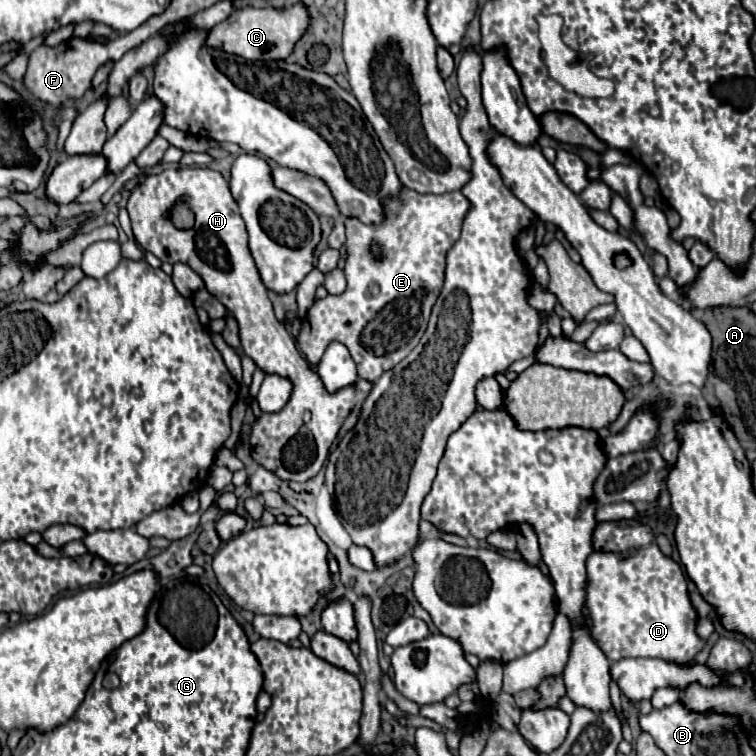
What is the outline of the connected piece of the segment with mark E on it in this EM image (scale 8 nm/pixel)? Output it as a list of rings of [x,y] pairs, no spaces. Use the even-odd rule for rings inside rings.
[[[401,186],[399,196],[381,198],[381,200],[383,200],[383,222],[363,224],[361,220],[345,218],[347,258],[343,272],[347,278],[347,288],[339,296],[327,294],[325,298],[315,300],[305,314],[301,332],[297,336],[297,344],[311,364],[319,364],[329,342],[333,340],[343,342],[357,364],[359,376],[369,382],[375,382],[383,372],[399,364],[421,340],[429,322],[431,308],[443,288],[445,256],[455,244],[455,240],[459,240],[461,224],[471,208],[471,202],[459,190],[435,196],[435,194],[411,192],[411,188]],[[371,246],[377,246],[379,252],[373,252]]]

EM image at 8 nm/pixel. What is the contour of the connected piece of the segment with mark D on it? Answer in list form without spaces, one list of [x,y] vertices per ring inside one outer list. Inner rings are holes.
[[[649,544],[625,554],[593,552],[587,558],[587,608],[593,624],[593,638],[611,662],[627,658],[627,654],[631,654],[687,664],[705,648],[705,640],[695,632],[697,612],[689,600],[683,568],[673,558],[665,556],[657,544]]]

